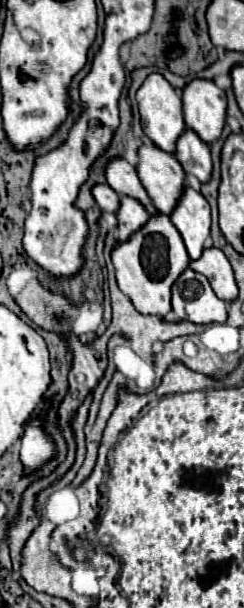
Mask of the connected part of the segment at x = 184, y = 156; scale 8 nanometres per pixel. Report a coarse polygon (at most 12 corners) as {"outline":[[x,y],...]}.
{"outline":[[192,130],[176,142],[176,160],[184,172],[208,182],[210,148]]}

